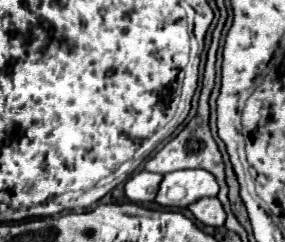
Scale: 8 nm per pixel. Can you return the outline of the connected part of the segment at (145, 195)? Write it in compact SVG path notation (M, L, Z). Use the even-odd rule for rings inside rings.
M142 170L126 182L126 196L132 202L152 202L158 194L158 186L160 186L162 178L164 178L162 174Z

